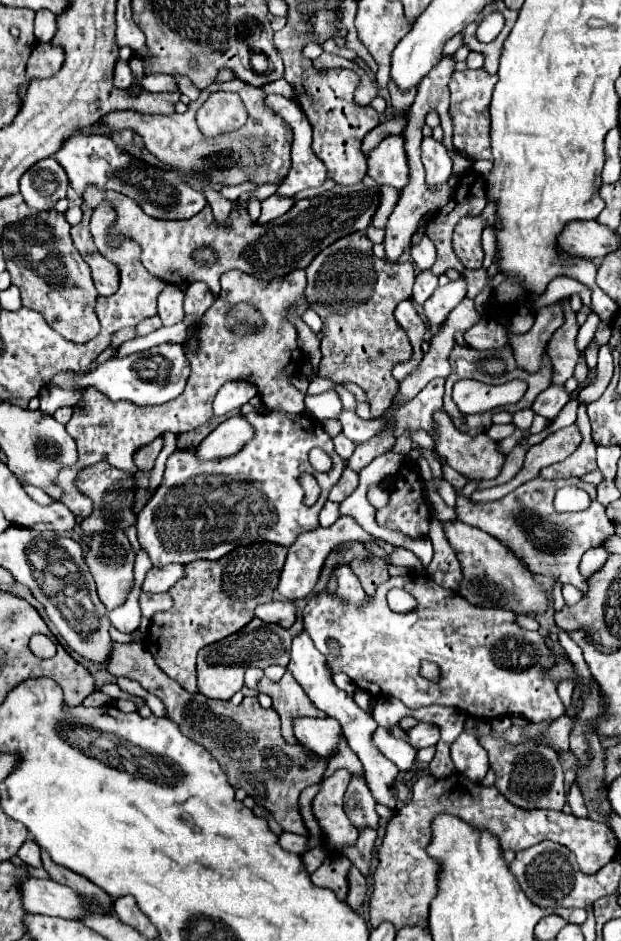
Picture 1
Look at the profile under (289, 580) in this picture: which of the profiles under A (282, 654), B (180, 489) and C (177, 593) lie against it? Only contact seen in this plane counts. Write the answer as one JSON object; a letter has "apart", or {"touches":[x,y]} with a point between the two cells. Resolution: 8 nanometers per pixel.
{"A":"apart","B":{"touches":[301,533]},"C":{"touches":[281,569]}}

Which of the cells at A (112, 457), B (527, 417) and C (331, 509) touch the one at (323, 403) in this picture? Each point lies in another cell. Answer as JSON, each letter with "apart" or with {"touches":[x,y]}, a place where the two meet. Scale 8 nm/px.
{"A":{"touches":[304,402]},"B":"apart","C":"apart"}

